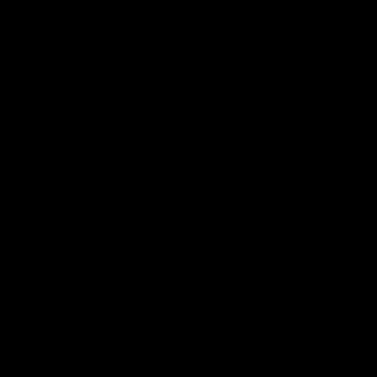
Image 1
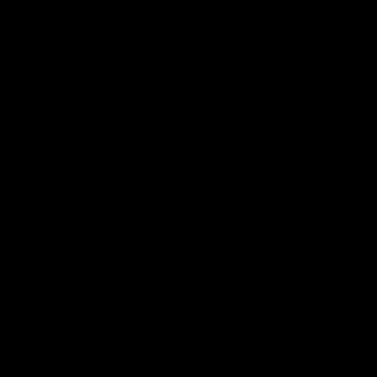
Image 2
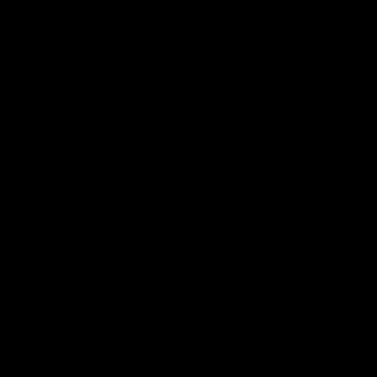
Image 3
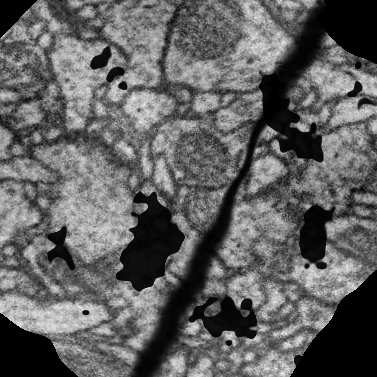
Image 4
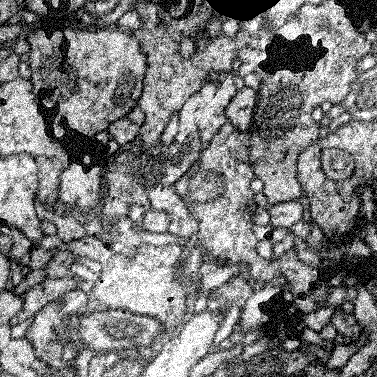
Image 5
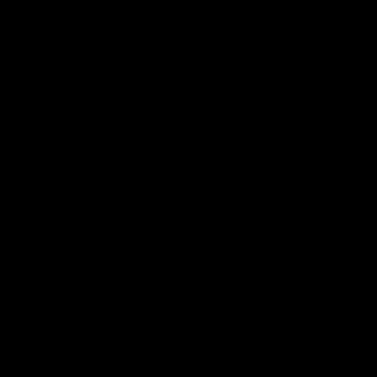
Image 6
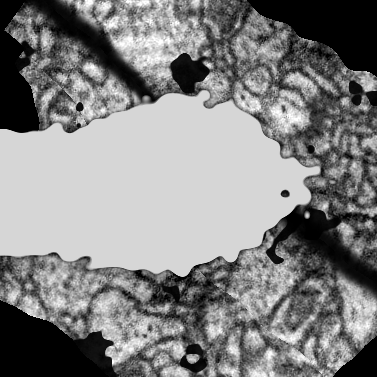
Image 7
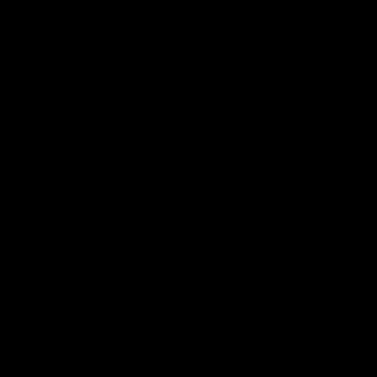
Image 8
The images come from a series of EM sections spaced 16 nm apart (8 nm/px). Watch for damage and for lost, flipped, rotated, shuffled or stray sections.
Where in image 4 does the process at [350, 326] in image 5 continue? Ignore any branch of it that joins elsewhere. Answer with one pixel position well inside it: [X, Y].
[173, 367]

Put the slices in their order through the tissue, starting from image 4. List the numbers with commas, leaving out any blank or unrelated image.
4, 7, 5

